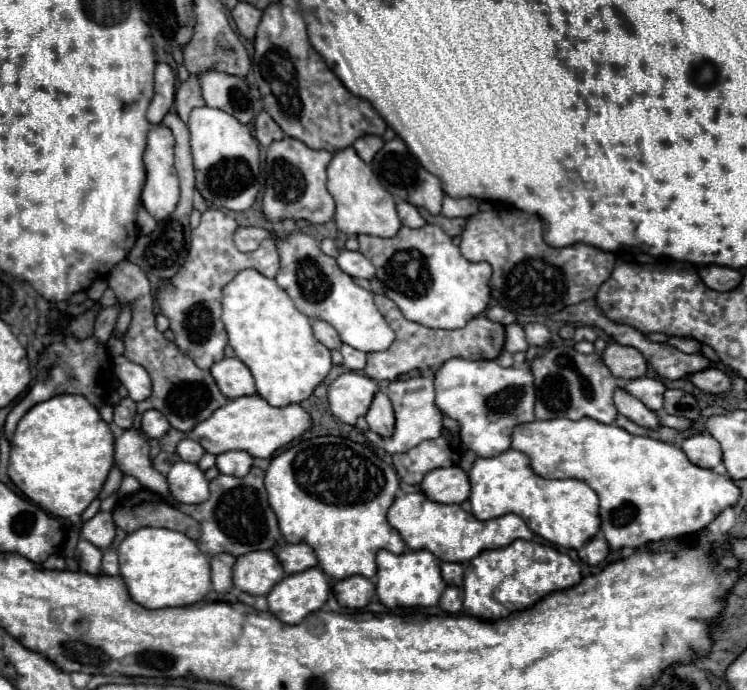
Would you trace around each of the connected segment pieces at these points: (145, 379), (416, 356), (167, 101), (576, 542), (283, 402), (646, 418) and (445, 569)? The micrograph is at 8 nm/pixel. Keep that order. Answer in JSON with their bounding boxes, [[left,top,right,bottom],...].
[[112,356,152,402],[364,296,504,380],[146,64,176,126],[470,448,600,548],[222,270,332,406],[614,388,658,428],[442,562,464,586]]

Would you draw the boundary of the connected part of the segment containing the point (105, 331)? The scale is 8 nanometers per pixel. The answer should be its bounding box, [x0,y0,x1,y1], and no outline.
[94,304,120,344]

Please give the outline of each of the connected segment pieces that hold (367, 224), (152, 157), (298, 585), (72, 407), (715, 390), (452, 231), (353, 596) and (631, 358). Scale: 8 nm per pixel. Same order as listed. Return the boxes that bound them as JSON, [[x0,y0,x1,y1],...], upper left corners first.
[[328,148,402,238],[142,126,180,220],[266,568,330,624],[8,394,114,518],[688,368,730,394],[420,210,466,236],[334,576,374,608],[602,342,648,380]]

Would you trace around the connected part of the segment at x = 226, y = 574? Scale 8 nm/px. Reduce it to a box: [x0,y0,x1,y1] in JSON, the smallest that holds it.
[212,552,234,592]

